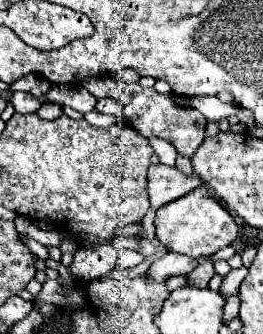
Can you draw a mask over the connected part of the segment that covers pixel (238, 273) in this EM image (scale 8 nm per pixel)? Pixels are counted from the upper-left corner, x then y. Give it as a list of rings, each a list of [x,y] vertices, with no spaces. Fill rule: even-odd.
[[[239,267],[239,269],[233,269],[225,279],[223,279],[223,291],[219,291],[219,293],[223,293],[223,297],[227,299],[227,297],[231,297],[231,295],[237,295],[239,293],[239,285],[241,285],[241,281],[245,279],[245,275],[247,275],[247,269],[245,267]]]

